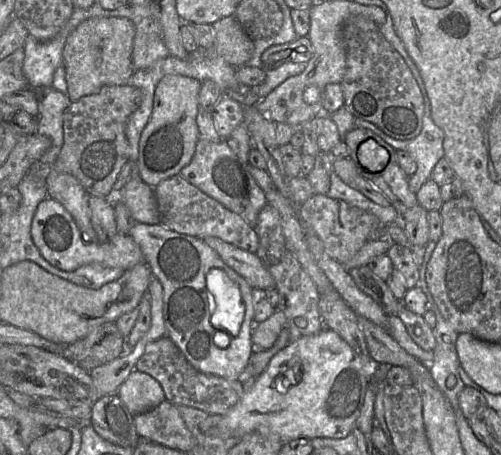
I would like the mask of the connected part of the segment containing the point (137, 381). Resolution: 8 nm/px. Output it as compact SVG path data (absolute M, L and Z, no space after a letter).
M136 369L119 386L116 394L133 416L156 407L166 399L160 383Z

